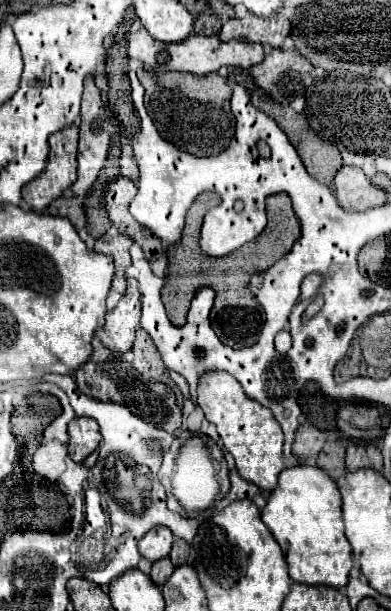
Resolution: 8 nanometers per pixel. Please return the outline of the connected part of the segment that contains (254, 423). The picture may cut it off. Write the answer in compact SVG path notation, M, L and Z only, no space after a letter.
M207 370L201 374L197 388L197 404L203 410L205 418L217 426L223 446L235 458L239 476L247 482L253 482L265 492L273 492L277 486L279 472L285 470L283 434L273 414L269 414L265 406L251 400L243 392L241 384L221 370Z

